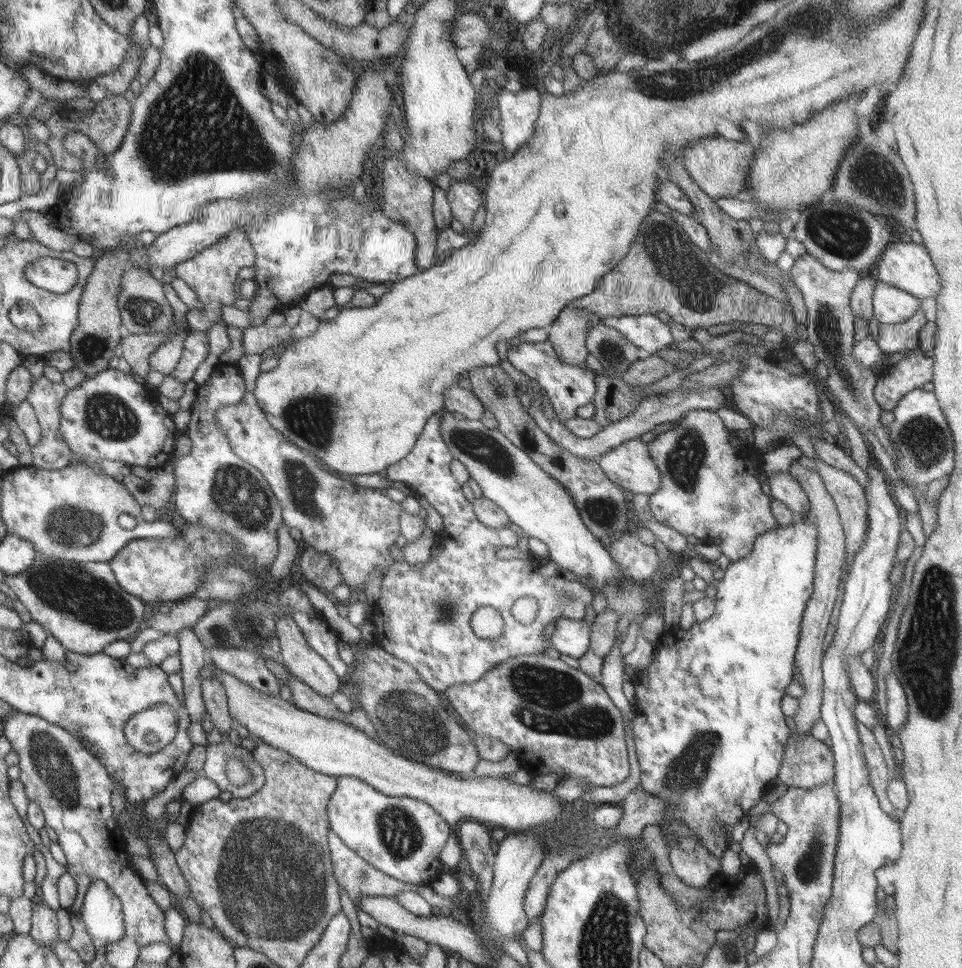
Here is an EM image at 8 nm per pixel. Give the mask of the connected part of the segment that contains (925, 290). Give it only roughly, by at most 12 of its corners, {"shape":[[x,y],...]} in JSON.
{"shape":[[923,244],[885,248],[877,282],[935,298],[939,274]]}

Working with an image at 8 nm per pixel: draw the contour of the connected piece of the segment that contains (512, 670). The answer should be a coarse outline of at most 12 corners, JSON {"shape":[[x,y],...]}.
{"shape":[[515,656],[441,696],[519,768],[629,778],[597,680]]}

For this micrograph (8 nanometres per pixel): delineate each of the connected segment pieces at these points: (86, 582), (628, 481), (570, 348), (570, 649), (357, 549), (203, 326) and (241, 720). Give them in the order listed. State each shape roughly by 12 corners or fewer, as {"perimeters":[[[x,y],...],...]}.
{"perimeters":[[[35,556],[3,582],[67,652],[131,644],[111,564]],[[625,440],[597,464],[621,490],[651,496],[659,470],[647,444]],[[565,308],[547,326],[559,362],[585,366],[589,312]],[[557,618],[549,644],[579,660],[589,650],[585,620]],[[253,394],[215,412],[283,524],[353,600],[393,566],[401,506],[283,442]],[[233,230],[173,266],[199,296],[185,320],[207,332],[239,300],[239,270],[257,254]],[[219,668],[229,718],[319,774],[417,798],[451,826],[555,824],[553,792],[395,756],[345,720]]]}

